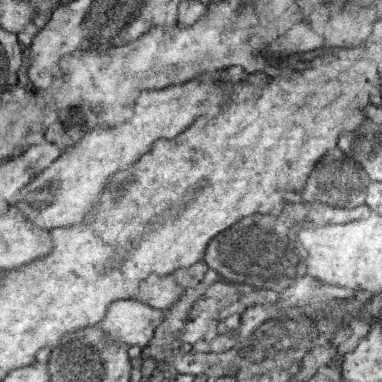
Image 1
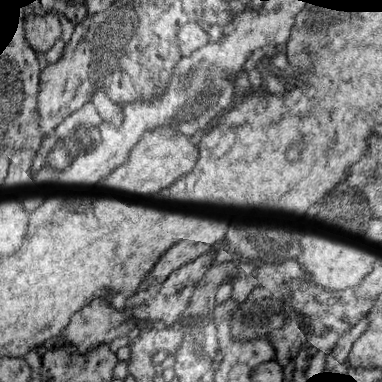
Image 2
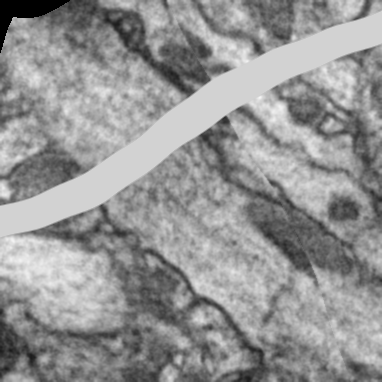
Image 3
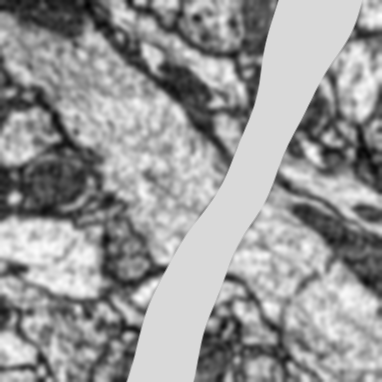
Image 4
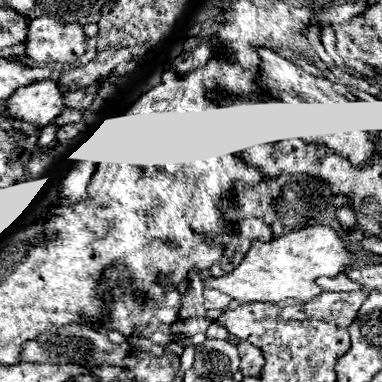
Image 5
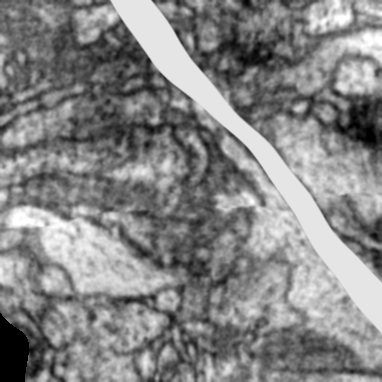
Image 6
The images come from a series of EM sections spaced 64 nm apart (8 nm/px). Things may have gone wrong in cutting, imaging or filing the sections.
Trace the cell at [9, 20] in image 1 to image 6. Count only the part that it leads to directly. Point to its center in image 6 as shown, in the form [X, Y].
[332, 13]

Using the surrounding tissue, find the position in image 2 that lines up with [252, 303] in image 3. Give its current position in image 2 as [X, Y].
[135, 249]

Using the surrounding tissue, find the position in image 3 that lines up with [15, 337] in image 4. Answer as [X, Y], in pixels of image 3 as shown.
[28, 379]

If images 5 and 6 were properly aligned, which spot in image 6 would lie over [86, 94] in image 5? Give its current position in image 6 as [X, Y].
[307, 76]

